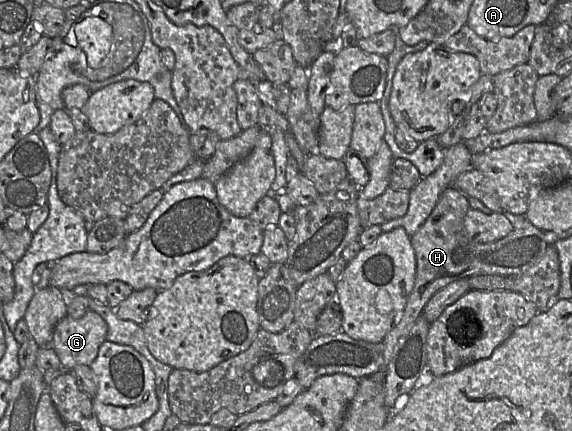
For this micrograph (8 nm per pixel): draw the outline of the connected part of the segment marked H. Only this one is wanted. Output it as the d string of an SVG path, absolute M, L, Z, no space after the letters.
M448 187L442 192L425 222L411 237L416 256L415 283L399 321L393 324L382 340L385 372L398 340L409 330L422 314L427 302L441 288L453 281L476 275L521 275L543 256L548 246L543 231L531 224L526 217L526 223L521 229L513 229L500 240L491 243L472 241L464 228L464 218L469 209L468 196L454 187Z

